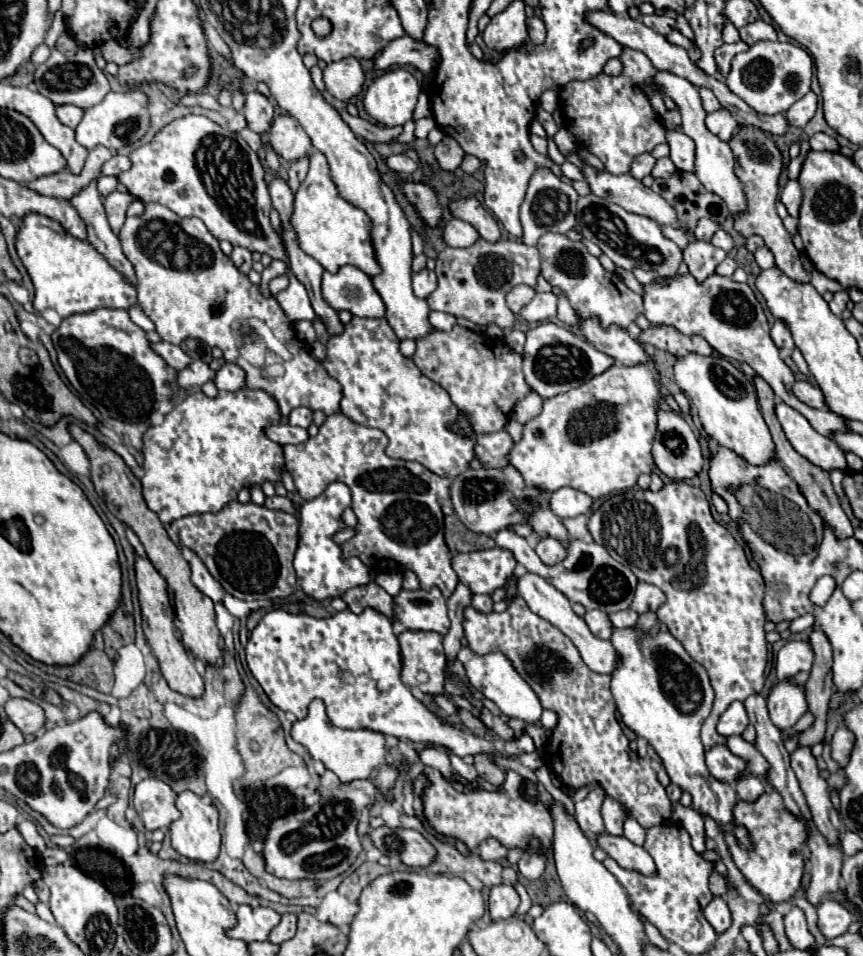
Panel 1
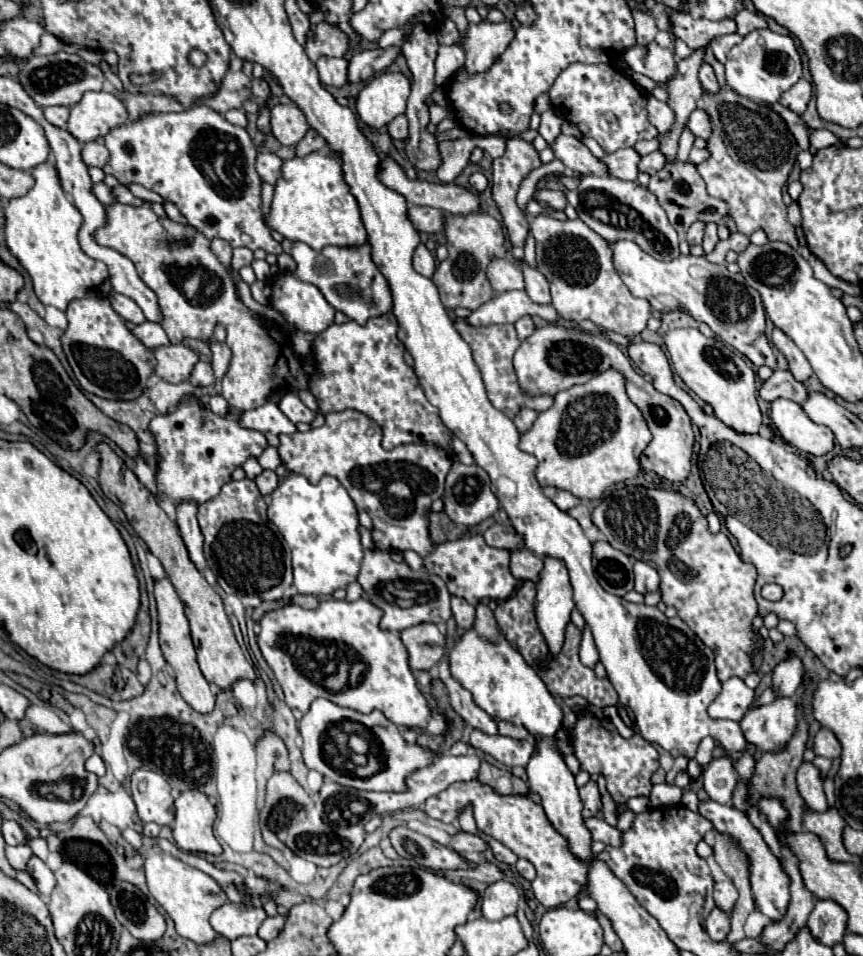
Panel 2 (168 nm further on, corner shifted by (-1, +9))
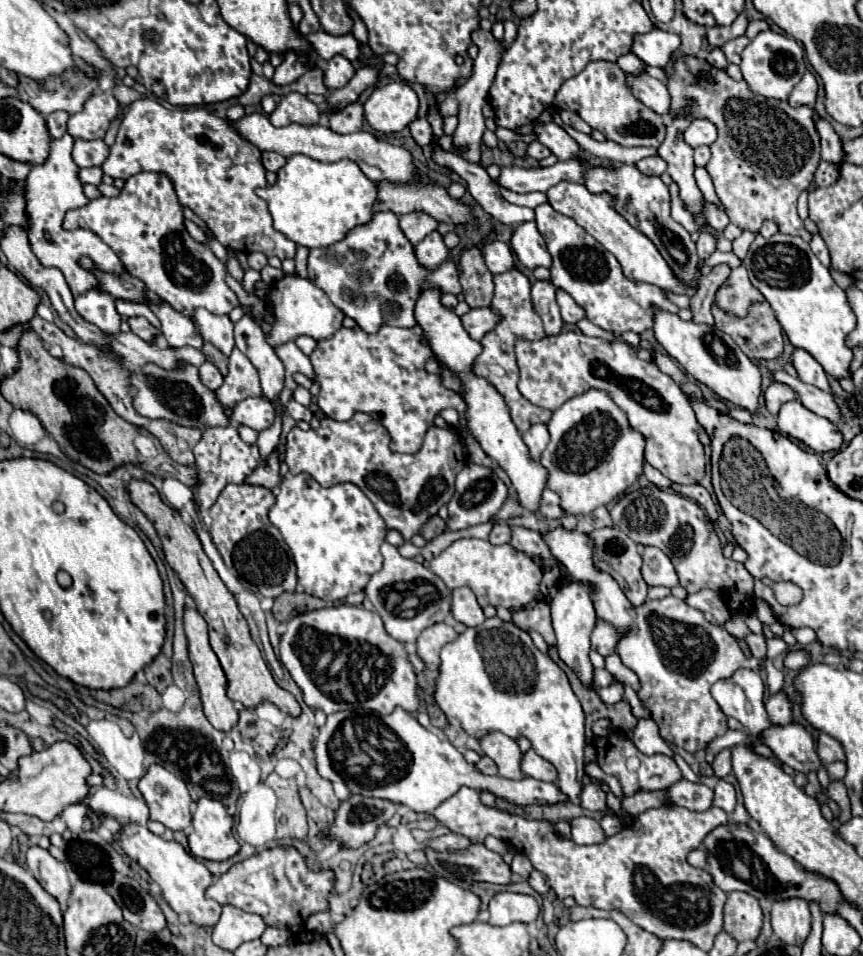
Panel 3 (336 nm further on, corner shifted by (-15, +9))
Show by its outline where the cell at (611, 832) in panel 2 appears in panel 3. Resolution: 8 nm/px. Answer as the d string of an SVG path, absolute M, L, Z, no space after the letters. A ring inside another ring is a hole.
M589 816L573 818L571 834L573 834L573 842L577 842L577 844L601 844L607 840L607 834L601 828L599 820L589 818Z

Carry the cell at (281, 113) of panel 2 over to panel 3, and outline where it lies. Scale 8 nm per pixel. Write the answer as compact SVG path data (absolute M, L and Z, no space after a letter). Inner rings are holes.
M291 92L277 104L275 112L269 114L269 120L273 126L289 126L289 124L317 126L321 120L321 112L313 102L307 100L307 96Z

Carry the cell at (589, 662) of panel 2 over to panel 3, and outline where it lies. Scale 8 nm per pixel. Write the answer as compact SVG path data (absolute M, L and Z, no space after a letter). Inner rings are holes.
M609 654L609 656L605 656L605 668L607 668L607 672L611 672L617 680L623 680L623 682L631 684L635 690L639 688L639 680L637 680L637 676L635 676L631 670L623 668L623 662L621 662L621 658L619 658L617 654Z

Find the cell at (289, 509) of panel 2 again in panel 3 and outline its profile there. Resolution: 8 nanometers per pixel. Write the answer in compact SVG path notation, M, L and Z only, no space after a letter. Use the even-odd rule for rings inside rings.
M287 474L269 510L269 520L279 528L297 564L299 584L307 594L335 602L361 592L367 580L379 572L379 546L387 526L371 500L351 482L323 488L309 474Z

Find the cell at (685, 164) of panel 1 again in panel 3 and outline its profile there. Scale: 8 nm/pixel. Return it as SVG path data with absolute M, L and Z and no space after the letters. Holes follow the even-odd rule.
M627 74L627 84L631 86L631 92L635 94L635 98L639 98L645 106L649 106L651 110L655 110L661 116L669 114L671 96L659 80L651 78L647 74L641 74L641 76Z

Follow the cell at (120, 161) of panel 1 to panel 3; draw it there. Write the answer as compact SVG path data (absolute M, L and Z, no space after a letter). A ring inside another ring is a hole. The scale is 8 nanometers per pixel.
M75 140L73 160L79 168L101 166L109 156L109 146L103 140Z

